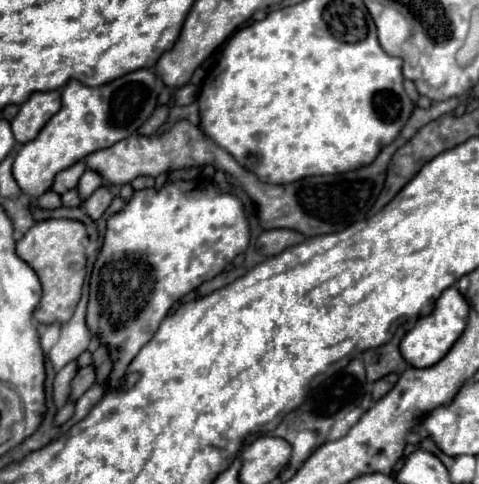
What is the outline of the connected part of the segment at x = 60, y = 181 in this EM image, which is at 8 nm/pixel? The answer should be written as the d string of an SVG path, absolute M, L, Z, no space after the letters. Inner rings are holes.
M80 160L80 162L76 162L74 166L70 166L70 168L62 170L62 172L54 178L52 190L56 190L56 194L64 194L64 192L68 192L68 190L76 188L76 184L78 184L80 176L84 174L84 170L86 170L84 160Z

